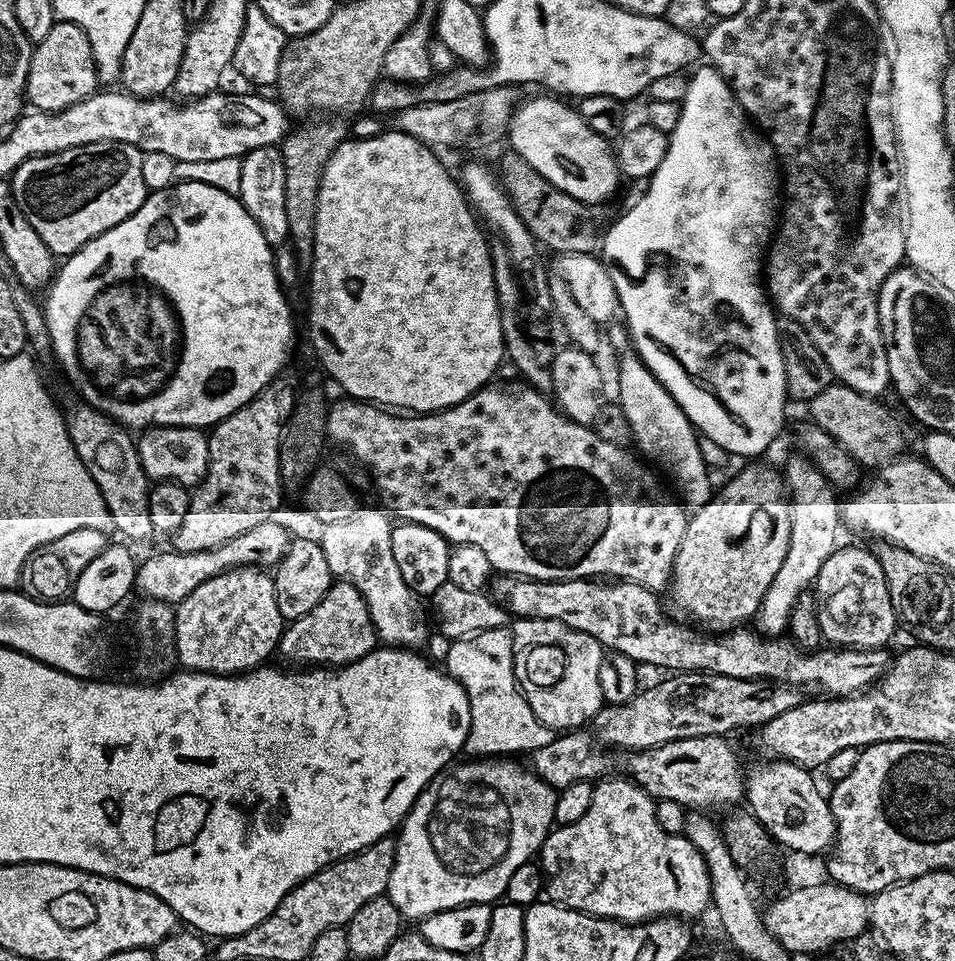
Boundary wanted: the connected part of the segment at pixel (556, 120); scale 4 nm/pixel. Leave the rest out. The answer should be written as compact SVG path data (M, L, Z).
M552 94L540 95L544 96L534 97L512 117L506 137L507 143L512 143L509 144L511 151L534 166L534 170L538 170L546 182L570 194L570 198L578 198L583 204L597 206L611 192L618 191L622 183L613 145L605 137L594 134L590 126L586 126L579 111L573 105L572 108L568 105L571 103Z

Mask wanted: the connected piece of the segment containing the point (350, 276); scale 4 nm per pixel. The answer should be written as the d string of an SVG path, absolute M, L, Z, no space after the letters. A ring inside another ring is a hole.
M399 130L391 131L381 131L379 136L365 140L345 138L334 150L330 162L326 162L322 186L318 190L314 254L310 265L312 293L308 296L308 336L320 359L319 367L329 377L332 375L348 391L345 393L351 399L379 404L389 410L407 410L412 414L438 412L462 402L484 387L495 377L492 375L500 360L502 364L505 359L502 318L498 314L498 294L494 290L494 270L488 253L489 241L484 240L480 233L481 225L464 199L457 177L444 169L443 162L429 145Z

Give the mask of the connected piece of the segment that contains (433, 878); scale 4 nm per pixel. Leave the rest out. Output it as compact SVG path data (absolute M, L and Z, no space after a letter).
M476 758L472 760L474 761L473 764L453 763L424 787L422 794L416 799L414 806L408 811L408 815L404 817L398 829L400 841L397 839L394 844L396 861L392 867L386 895L393 900L394 906L398 908L405 921L419 922L425 916L442 910L461 908L463 904L487 904L499 901L507 893L508 883L514 874L514 870L518 870L518 866L529 863L539 853L540 847L544 845L545 838L548 837L548 833L554 827L558 792L557 789L551 788L548 783L540 779L535 772L529 770L525 765L524 769L518 761L510 759L514 758Z

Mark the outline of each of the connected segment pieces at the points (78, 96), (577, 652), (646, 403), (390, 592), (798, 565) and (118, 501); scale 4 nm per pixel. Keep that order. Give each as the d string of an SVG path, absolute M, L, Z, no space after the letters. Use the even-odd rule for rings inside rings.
M65 20L57 22L50 34L46 34L46 38L33 47L24 87L27 103L37 112L61 112L97 91L98 77L90 38L86 38L84 31L76 24Z
M517 617L511 623L510 631L513 640L515 678L539 722L555 731L565 732L579 729L593 721L594 716L604 705L604 695L599 681L599 667L606 654L603 645L593 635L566 627L558 619ZM547 645L557 645L565 652L565 667L557 683L550 687L539 687L528 680L526 664L536 648Z
M635 353L624 355L618 364L618 403L624 410L632 439L648 457L658 462L677 482L675 491L691 507L704 505L714 495L700 438L676 399Z
M359 507L345 522L327 525L320 543L333 577L352 582L363 596L379 641L389 647L418 650L429 639L429 615L421 597L406 586L399 573L391 549L391 519L383 509L376 508Z
M795 455L790 457L788 465L782 468L786 491L792 505L790 546L786 550L786 558L782 558L782 570L774 574L774 582L770 582L770 590L766 590L758 613L759 631L769 637L779 637L788 628L792 608L815 585L822 564L838 547L836 535L842 532L838 500L836 504L837 489L833 488L832 483L812 465L807 456Z
M85 404L77 405L65 415L68 437L88 473L94 478L103 501L110 510L115 531L118 530L136 542L146 542L155 538L156 531L150 521L149 510L151 485L148 476L142 470L135 439L127 429L109 419L103 412Z

